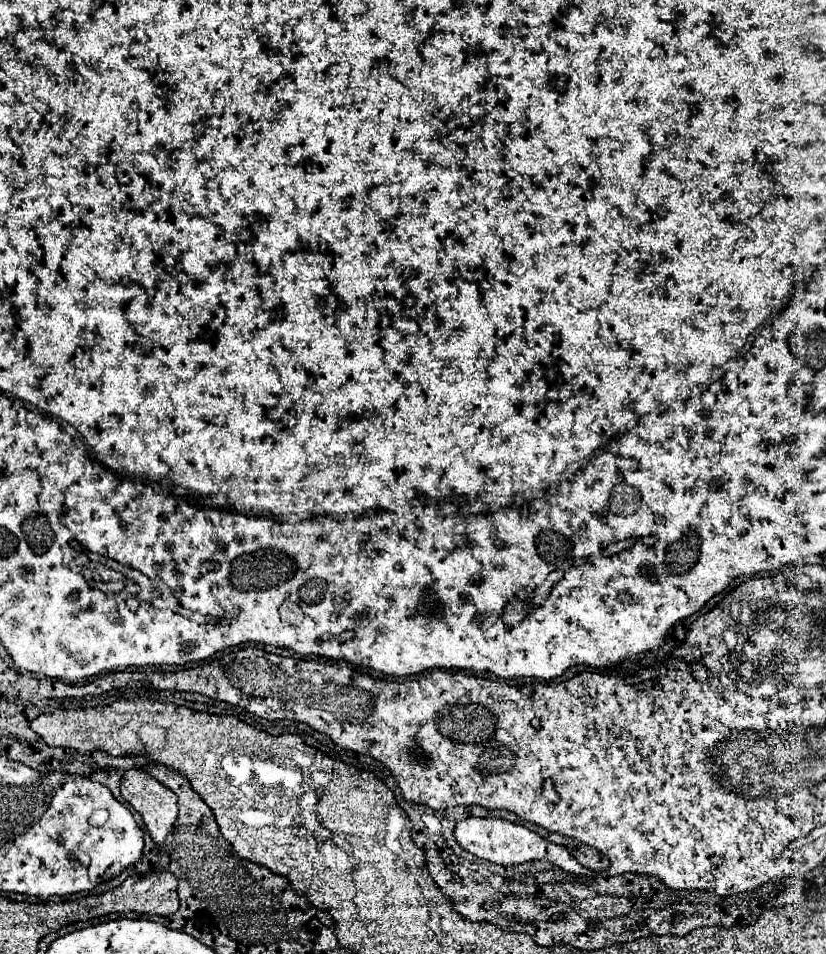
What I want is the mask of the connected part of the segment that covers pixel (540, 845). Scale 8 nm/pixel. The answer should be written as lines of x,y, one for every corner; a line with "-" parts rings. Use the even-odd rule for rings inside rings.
467,818
467,820
463,820
455,826
455,840
463,850
471,852
473,856
477,856
481,860
489,860
493,864
501,864
501,866
513,864
513,852
519,852
521,860
525,858
529,862
529,860
543,860
543,858
547,858
547,854
553,856
555,848
559,846
559,844
553,844
553,842
537,836
535,832
531,832
529,828
525,828
521,824
513,824
513,822
499,820
499,818

